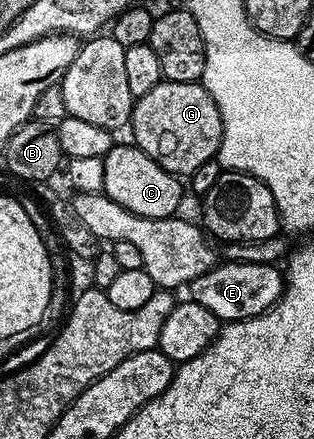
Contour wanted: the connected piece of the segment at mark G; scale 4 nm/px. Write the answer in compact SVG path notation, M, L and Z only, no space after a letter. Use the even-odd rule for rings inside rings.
M201 81L197 82L158 82L152 92L144 92L134 104L134 111L130 117L129 133L134 133L133 145L139 146L160 168L170 174L189 176L196 172L206 161L218 157L218 149L222 143L222 117L216 100L206 90Z

